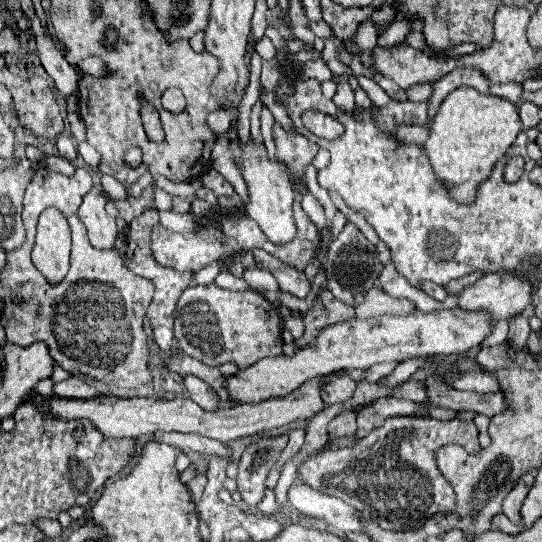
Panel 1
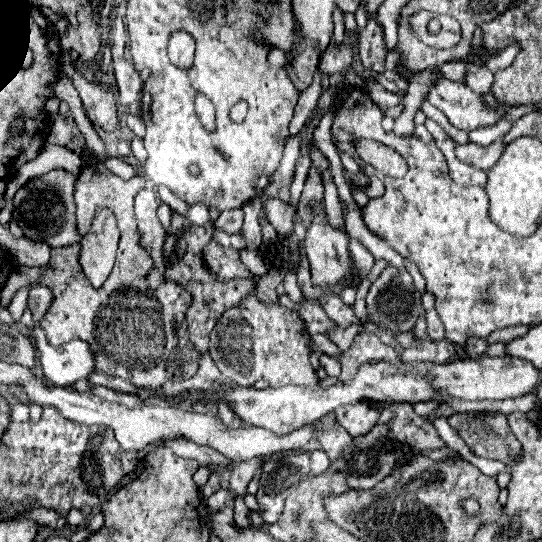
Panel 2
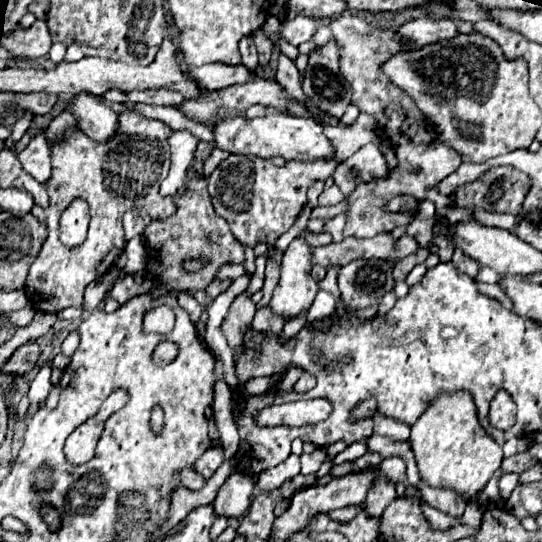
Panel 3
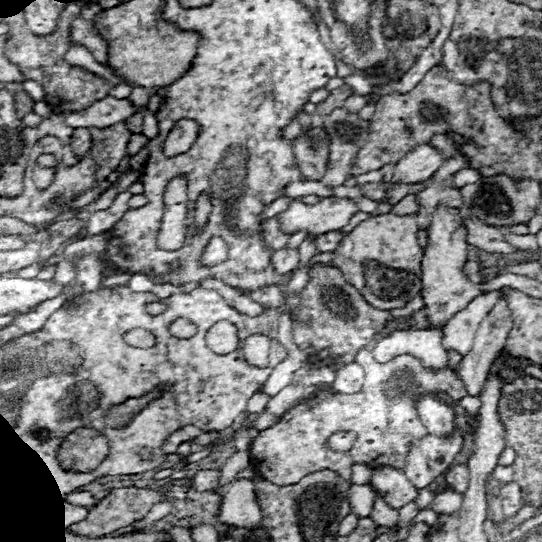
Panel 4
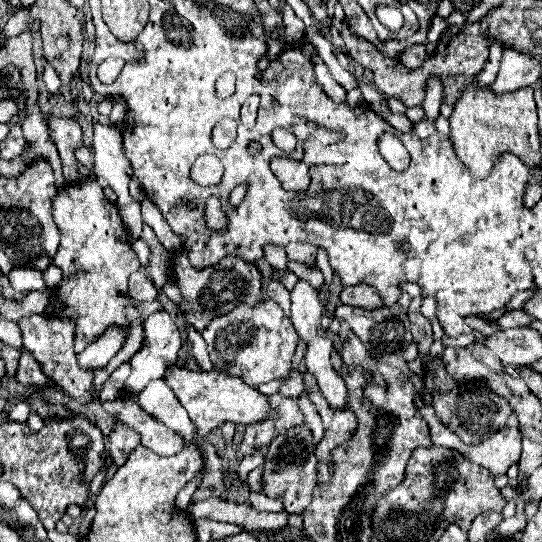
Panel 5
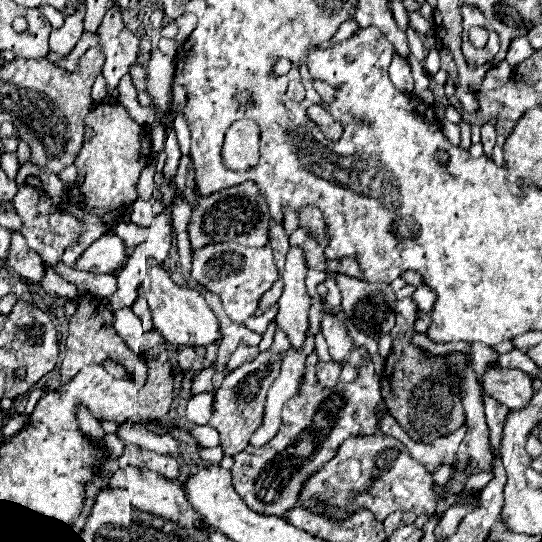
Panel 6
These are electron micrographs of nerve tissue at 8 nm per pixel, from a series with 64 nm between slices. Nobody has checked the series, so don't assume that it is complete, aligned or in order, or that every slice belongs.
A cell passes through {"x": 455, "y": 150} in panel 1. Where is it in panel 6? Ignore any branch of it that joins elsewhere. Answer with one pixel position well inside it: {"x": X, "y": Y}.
{"x": 537, "y": 152}

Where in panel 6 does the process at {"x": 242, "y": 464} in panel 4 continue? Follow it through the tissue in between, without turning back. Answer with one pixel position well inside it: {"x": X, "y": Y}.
{"x": 139, "y": 72}

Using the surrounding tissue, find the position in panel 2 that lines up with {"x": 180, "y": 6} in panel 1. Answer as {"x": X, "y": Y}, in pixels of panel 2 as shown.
{"x": 255, "y": 25}

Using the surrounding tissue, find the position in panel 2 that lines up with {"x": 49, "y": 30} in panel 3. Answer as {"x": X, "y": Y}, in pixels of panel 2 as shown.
{"x": 8, "y": 424}

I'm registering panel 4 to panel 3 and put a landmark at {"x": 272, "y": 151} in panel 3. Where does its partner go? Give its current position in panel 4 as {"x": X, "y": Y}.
{"x": 433, "y": 253}

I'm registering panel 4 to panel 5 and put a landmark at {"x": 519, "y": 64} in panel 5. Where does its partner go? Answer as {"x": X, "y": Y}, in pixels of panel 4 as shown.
{"x": 67, "y": 31}

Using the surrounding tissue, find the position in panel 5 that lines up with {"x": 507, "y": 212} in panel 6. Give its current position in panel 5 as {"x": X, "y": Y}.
{"x": 472, "y": 178}

